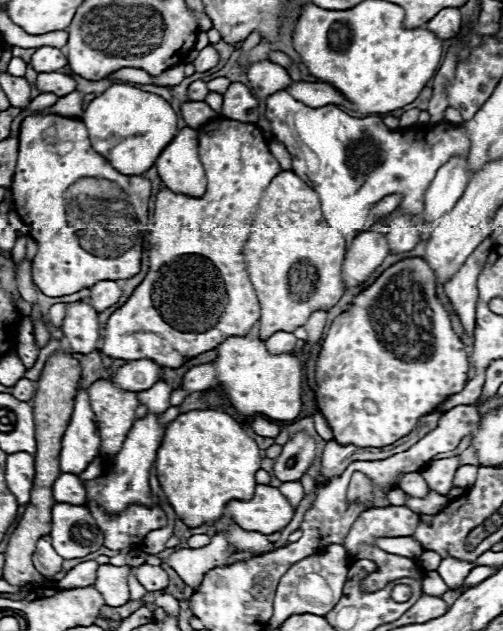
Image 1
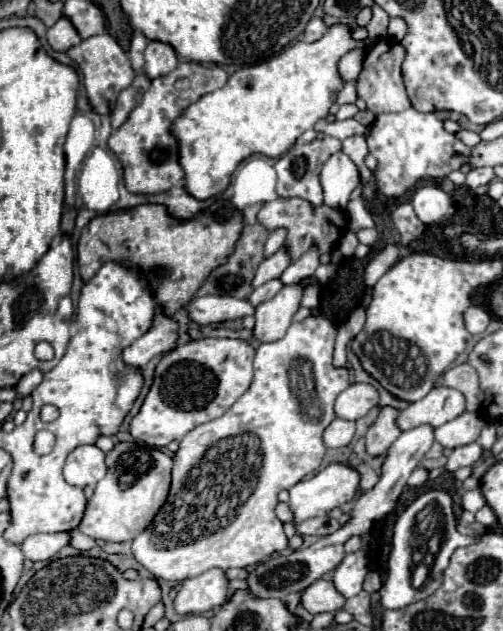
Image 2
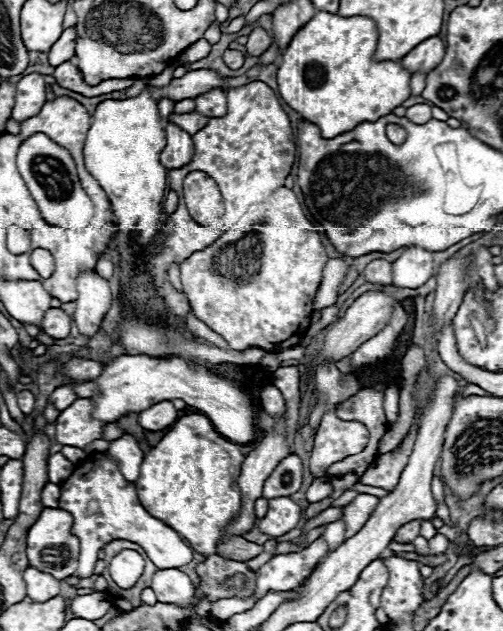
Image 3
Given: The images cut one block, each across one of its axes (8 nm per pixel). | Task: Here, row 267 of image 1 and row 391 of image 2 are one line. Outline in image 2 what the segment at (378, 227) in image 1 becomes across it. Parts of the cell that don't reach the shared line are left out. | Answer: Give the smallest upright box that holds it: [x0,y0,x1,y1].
[336,384,378,420]

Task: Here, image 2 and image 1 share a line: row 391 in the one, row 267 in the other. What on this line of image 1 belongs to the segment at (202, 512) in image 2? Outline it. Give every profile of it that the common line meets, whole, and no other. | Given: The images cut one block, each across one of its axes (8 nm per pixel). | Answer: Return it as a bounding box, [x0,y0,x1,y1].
[244,170,346,340]

